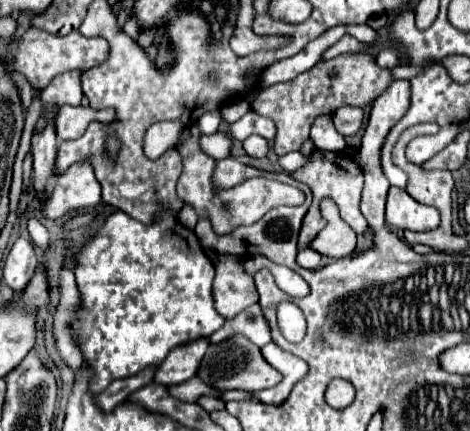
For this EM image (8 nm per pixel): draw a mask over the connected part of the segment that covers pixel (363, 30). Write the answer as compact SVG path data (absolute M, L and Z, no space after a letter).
M358 25L358 41L374 43L378 41L378 31L374 31L370 25Z

